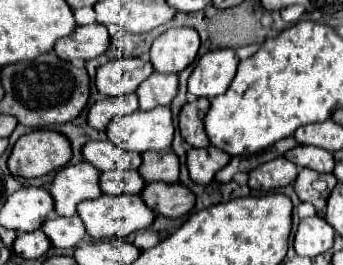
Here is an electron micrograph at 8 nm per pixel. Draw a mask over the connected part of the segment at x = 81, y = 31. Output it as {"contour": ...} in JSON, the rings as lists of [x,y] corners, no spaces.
{"contour":[[[100,23],[80,25],[68,37],[56,41],[54,51],[64,61],[88,61],[100,57],[110,45],[108,29]]]}

